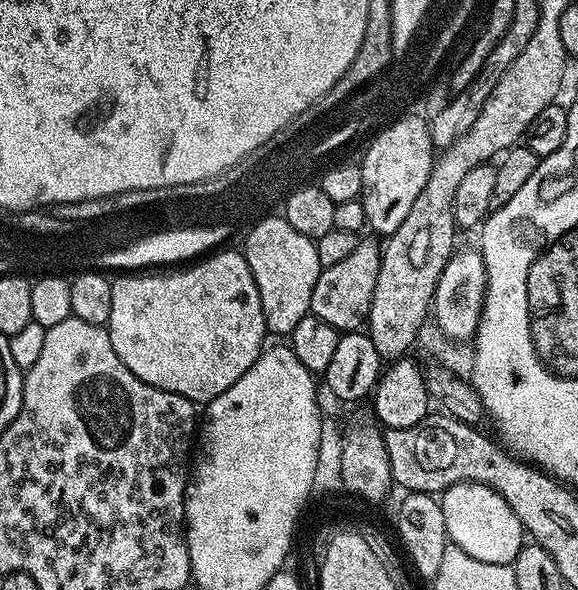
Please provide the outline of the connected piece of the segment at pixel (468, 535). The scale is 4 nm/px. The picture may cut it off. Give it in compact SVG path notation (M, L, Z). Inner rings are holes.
M455 483L443 492L440 508L446 521L448 538L478 561L515 564L517 550L526 543L523 525L516 522L516 515L508 508L497 491L481 483Z

